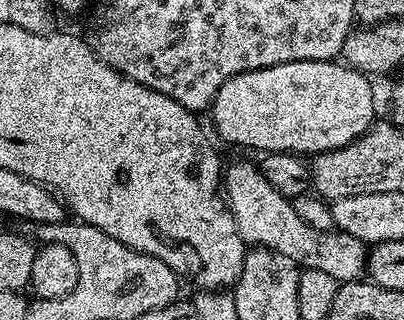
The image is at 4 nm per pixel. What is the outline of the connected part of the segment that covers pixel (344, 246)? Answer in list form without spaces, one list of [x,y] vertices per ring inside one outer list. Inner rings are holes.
[[[236,161],[229,169],[227,166],[222,173],[222,193],[245,246],[272,249],[286,255],[286,259],[298,267],[326,271],[326,275],[334,275],[341,283],[359,281],[365,276],[369,250],[364,242],[339,231],[314,231],[310,223],[302,223],[291,200],[278,195],[278,191],[266,183],[253,162],[251,165],[248,161]]]

